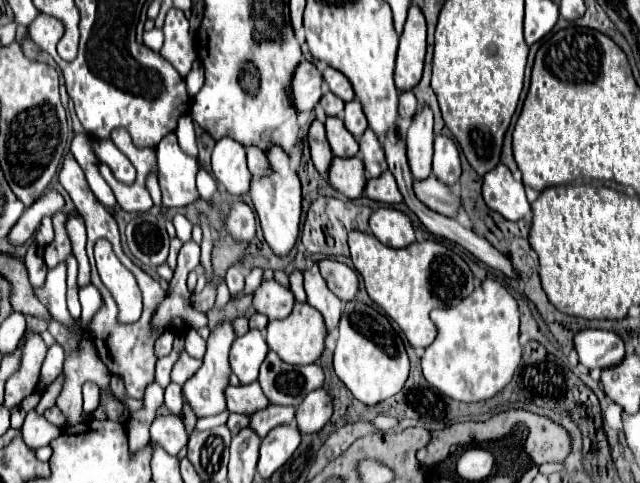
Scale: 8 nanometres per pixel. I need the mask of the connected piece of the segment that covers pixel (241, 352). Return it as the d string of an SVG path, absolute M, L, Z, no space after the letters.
M249 330L247 334L239 336L237 340L233 340L233 348L229 350L229 364L231 364L231 372L239 378L241 384L251 384L257 380L259 376L259 366L263 364L265 356L267 356L267 342L261 336L259 330Z

